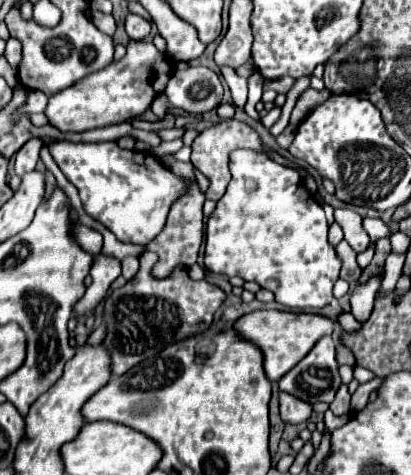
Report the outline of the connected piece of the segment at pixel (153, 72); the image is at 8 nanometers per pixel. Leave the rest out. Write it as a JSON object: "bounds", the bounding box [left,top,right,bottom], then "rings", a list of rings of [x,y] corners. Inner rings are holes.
{"bounds":[44,42,170,132],"rings":[[[130,42],[128,52],[120,62],[112,62],[104,70],[76,82],[72,88],[52,94],[44,114],[60,132],[86,132],[108,124],[126,122],[138,118],[152,104],[152,100],[164,92],[170,74],[170,60],[162,56],[152,42]]]}

